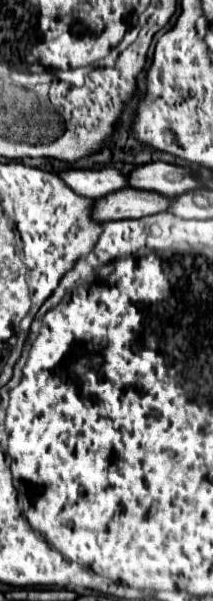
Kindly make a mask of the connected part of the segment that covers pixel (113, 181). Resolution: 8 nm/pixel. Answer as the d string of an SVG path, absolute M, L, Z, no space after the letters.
M109 166L101 170L67 170L67 172L61 172L61 178L77 194L93 200L129 186L127 176L121 174L117 168L109 168Z

